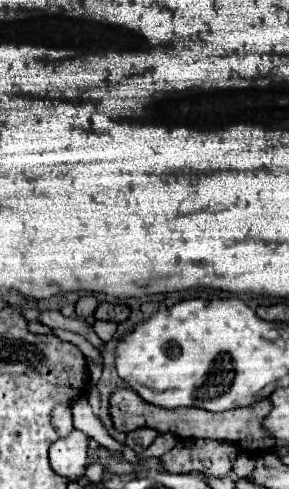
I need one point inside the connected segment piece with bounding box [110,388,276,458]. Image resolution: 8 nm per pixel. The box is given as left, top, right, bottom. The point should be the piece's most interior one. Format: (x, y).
(244, 427)

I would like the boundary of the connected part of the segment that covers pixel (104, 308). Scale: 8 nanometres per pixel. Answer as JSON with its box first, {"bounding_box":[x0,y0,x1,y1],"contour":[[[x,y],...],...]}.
{"bounding_box":[94,302,130,322],"contour":[[[102,302],[98,306],[98,310],[94,312],[94,318],[96,320],[106,320],[106,322],[124,322],[130,314],[130,308],[124,306],[124,304],[110,304],[110,302]]]}

